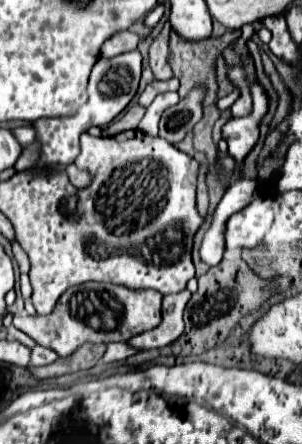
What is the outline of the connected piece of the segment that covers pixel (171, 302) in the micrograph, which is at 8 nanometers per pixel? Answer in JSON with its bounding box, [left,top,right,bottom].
[127,290,191,350]

